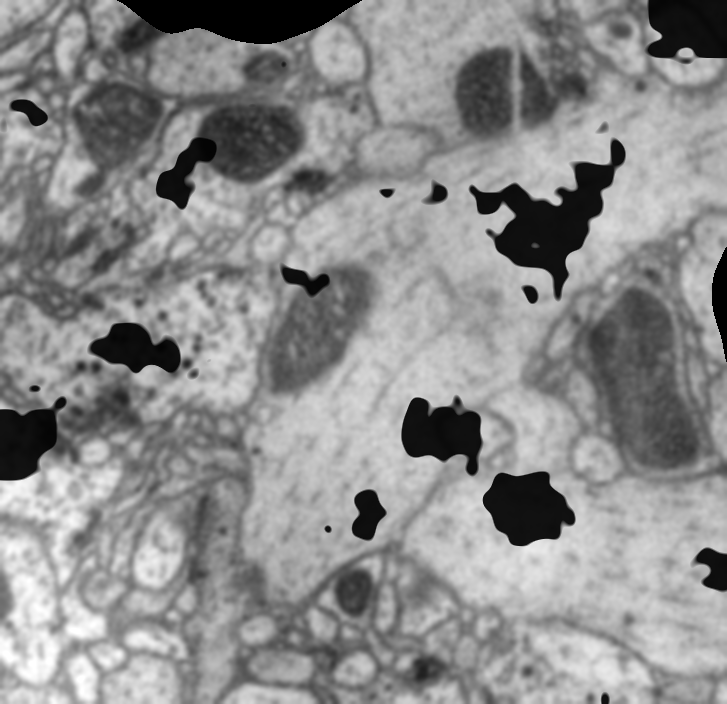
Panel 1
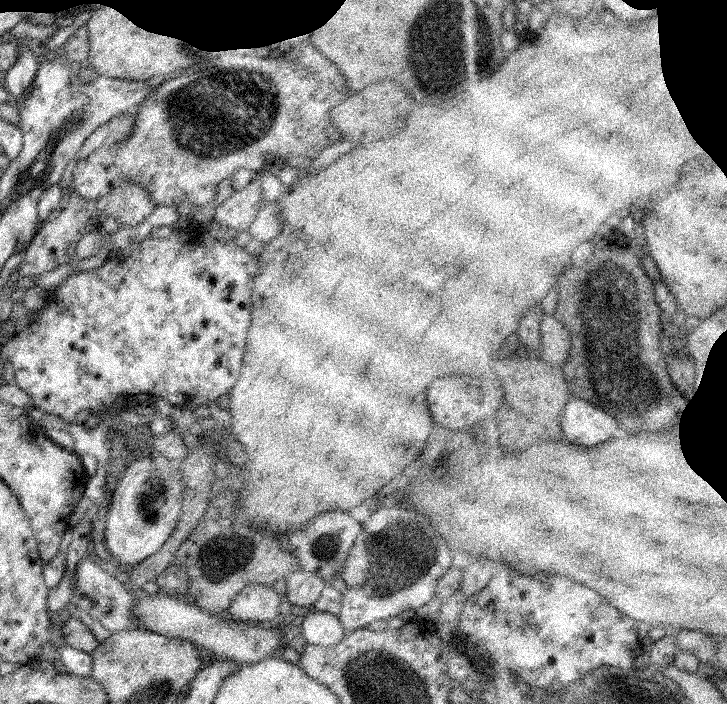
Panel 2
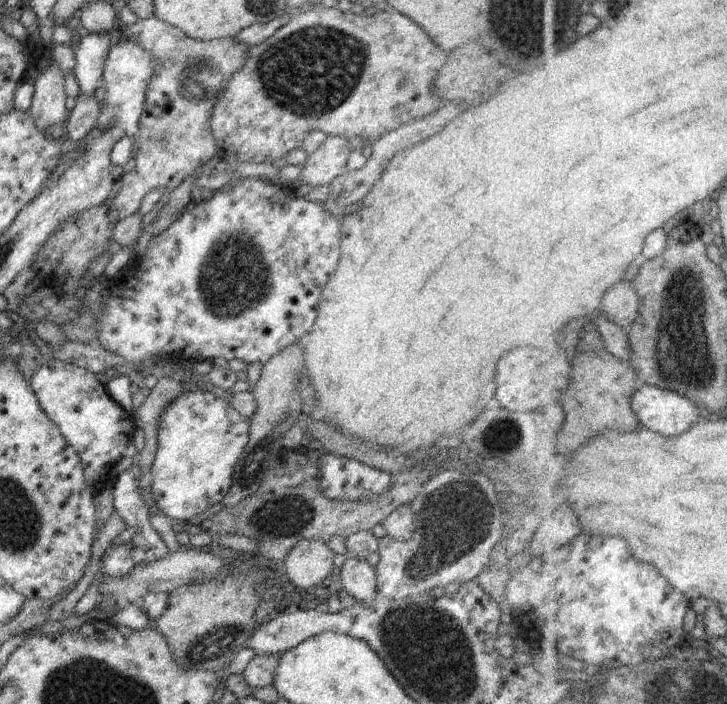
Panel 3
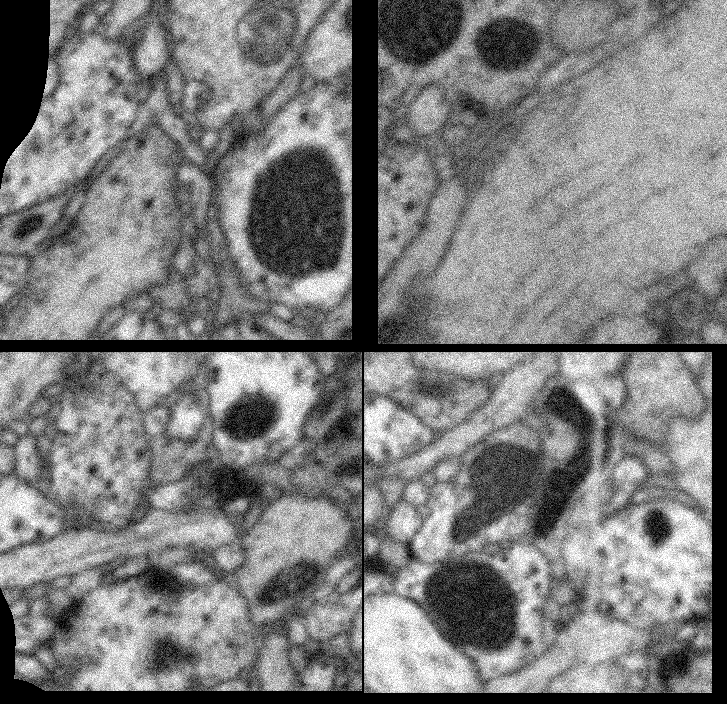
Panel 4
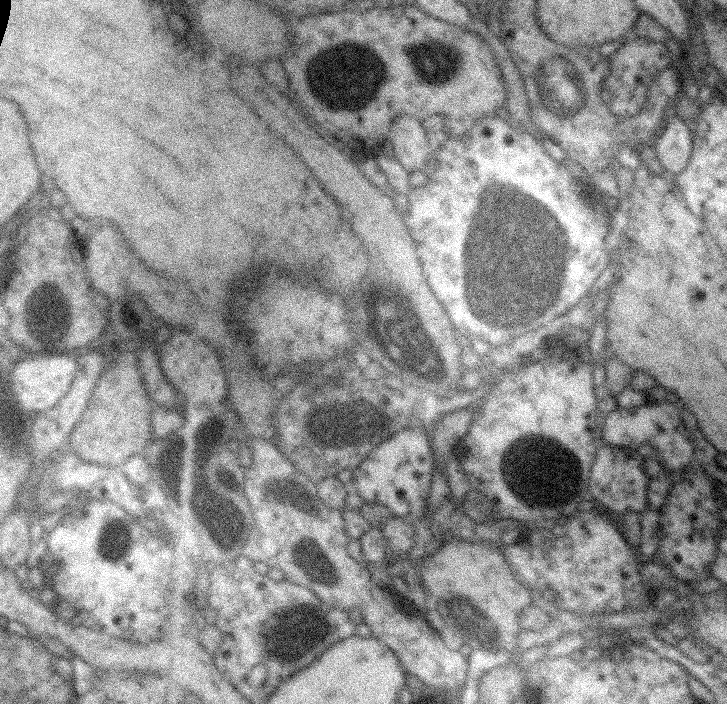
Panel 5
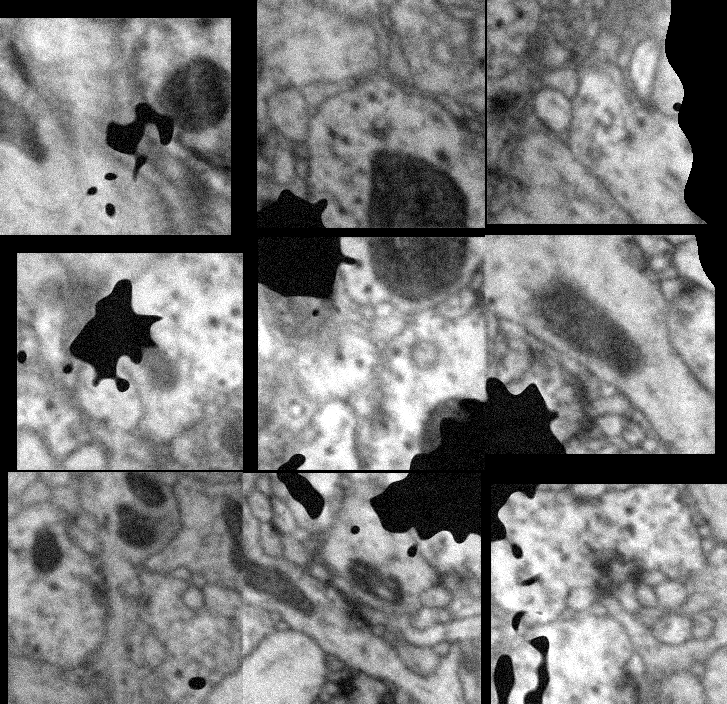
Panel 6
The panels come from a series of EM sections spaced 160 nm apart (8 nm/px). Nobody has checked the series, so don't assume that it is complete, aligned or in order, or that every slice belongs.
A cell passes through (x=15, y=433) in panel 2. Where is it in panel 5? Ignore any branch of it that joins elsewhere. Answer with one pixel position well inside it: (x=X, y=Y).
(x=657, y=423)

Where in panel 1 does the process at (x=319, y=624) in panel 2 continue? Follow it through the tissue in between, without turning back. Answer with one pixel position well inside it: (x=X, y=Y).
(x=355, y=669)

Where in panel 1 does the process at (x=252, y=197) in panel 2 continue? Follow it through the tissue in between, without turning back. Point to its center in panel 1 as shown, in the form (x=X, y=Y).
(x=268, y=247)

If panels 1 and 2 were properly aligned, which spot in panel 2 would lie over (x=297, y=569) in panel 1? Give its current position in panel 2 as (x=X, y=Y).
(x=274, y=542)

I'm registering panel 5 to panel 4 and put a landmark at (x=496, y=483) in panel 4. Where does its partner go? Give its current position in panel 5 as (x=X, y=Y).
(x=284, y=511)

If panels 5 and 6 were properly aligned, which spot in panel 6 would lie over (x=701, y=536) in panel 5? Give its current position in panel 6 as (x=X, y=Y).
(x=627, y=504)

